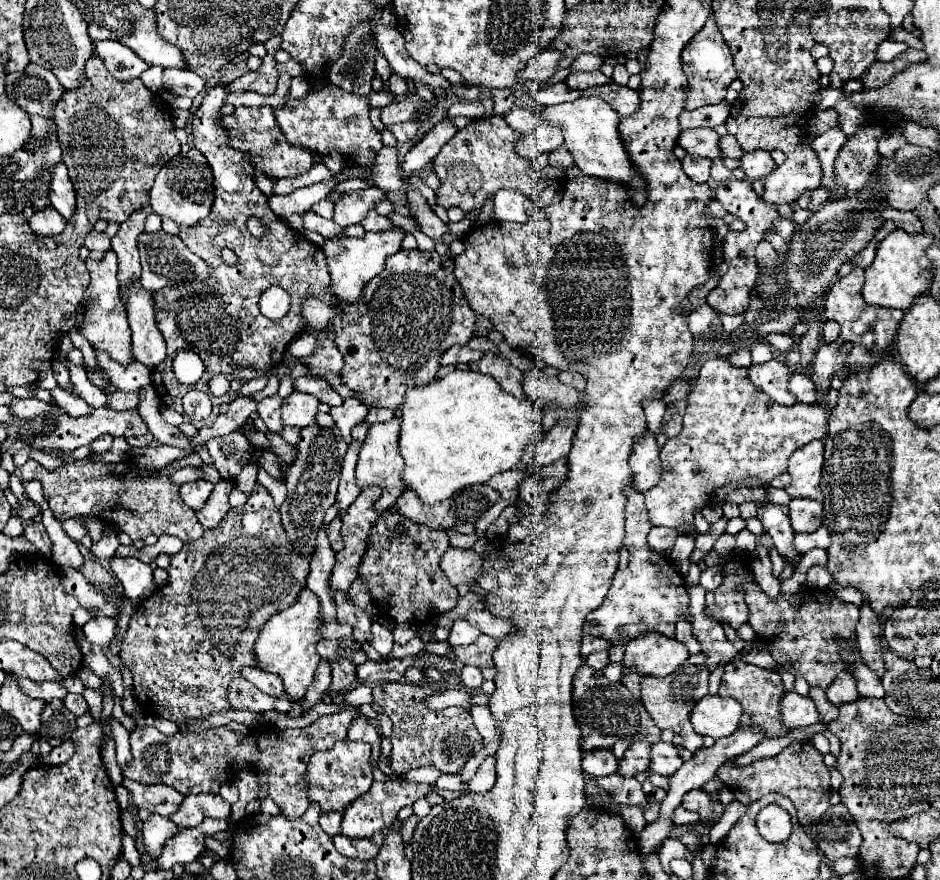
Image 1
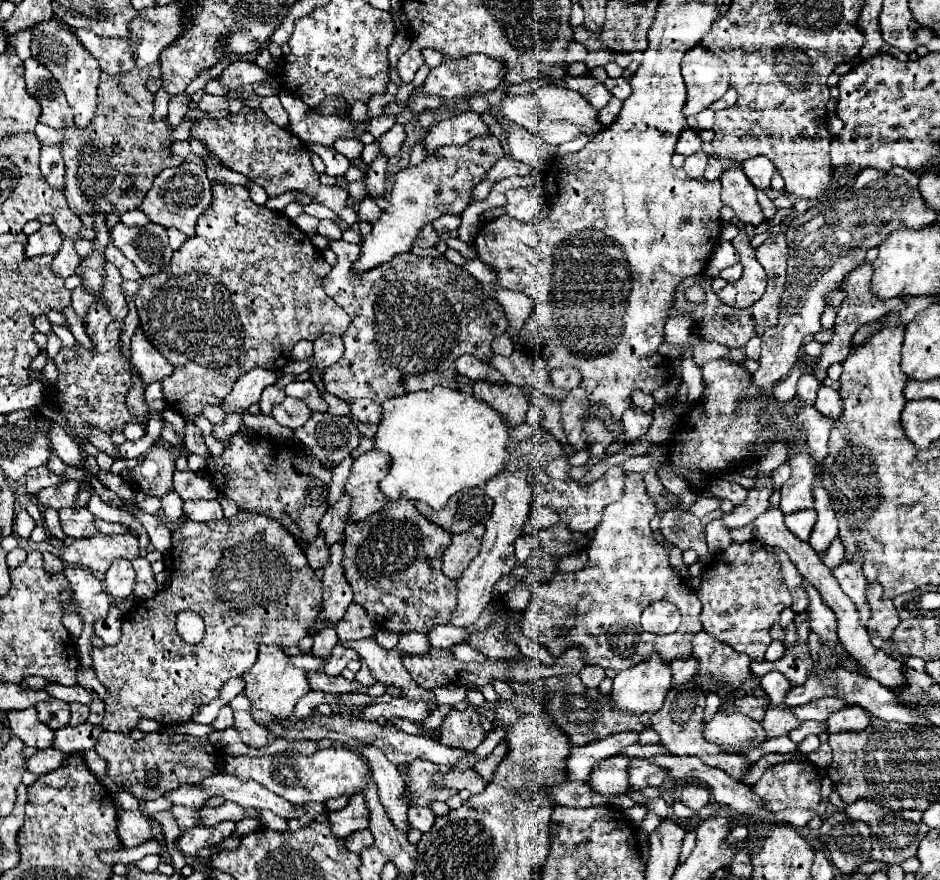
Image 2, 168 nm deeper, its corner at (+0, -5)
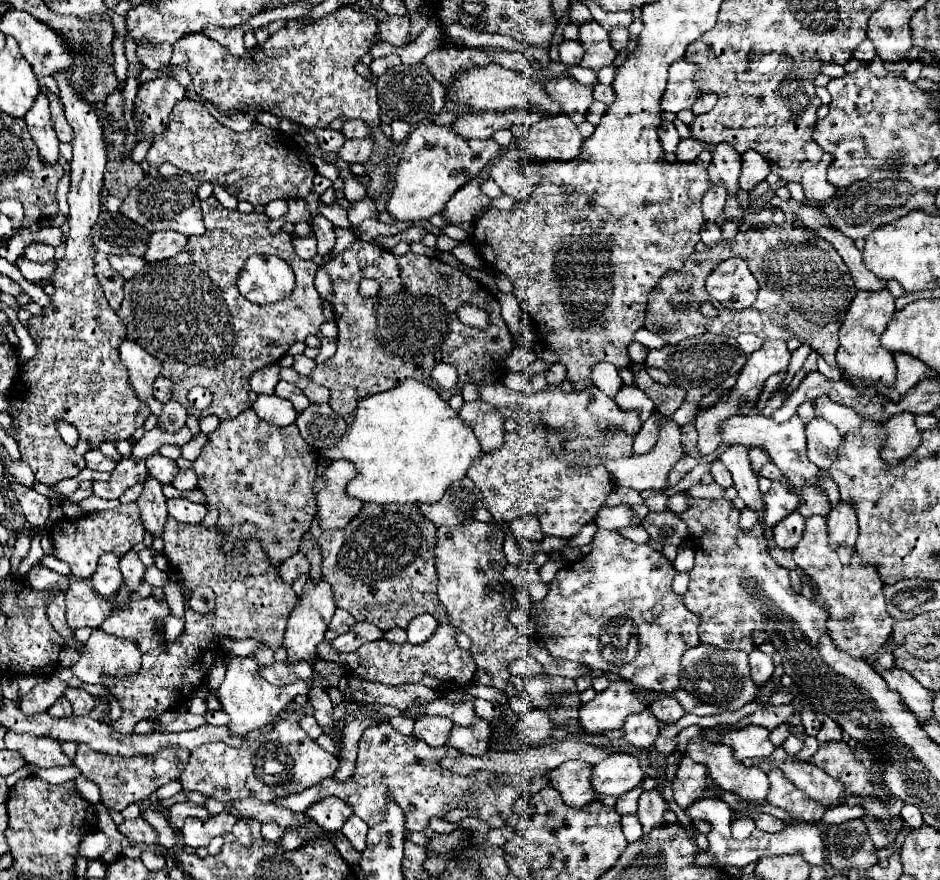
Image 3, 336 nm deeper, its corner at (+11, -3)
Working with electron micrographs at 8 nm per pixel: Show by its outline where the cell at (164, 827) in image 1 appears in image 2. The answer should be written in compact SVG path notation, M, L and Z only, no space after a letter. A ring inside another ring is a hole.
M172 806L172 814L176 816L176 822L182 830L188 830L200 822L200 814L196 808L186 808L186 806Z

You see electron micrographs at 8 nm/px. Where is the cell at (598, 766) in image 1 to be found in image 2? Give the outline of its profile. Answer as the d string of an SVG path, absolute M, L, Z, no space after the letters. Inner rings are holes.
M620 732L620 734L612 734L600 742L592 742L582 748L574 746L572 754L566 762L568 780L586 782L588 774L596 762L602 762L604 758L614 756L618 750L622 750L624 746L630 746L634 742L638 742L638 732Z

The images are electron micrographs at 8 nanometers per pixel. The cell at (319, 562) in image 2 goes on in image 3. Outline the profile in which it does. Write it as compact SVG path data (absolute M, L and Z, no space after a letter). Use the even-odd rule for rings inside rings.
M297 552L293 558L285 560L281 566L279 566L279 574L285 582L293 582L299 574L307 574L309 572L309 562L305 560L305 554L303 552Z

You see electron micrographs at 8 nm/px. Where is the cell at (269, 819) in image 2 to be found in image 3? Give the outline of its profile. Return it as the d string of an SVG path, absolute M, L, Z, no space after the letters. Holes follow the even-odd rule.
M267 822L267 824L261 826L261 836L263 836L265 840L275 842L275 840L279 840L283 834L285 834L285 830L283 830L279 824L275 824L275 822Z

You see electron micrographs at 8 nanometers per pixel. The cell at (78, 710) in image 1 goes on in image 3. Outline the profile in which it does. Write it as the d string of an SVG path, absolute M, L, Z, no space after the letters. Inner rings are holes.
M63 696L49 708L49 714L55 716L55 718L63 718L63 716L71 716L73 714L73 708L69 704L69 700L65 700Z

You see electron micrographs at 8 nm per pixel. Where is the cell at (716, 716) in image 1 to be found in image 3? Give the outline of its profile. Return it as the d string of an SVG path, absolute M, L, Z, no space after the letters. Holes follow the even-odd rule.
M761 726L721 730L719 740L725 742L727 746L731 746L739 760L765 758L775 750L775 746L769 740L769 730L765 730Z

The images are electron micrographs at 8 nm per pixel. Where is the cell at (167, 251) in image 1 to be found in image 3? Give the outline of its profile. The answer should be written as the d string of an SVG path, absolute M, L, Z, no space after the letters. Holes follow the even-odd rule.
M101 212L91 228L97 252L145 256L151 234L145 226L125 218L119 212Z

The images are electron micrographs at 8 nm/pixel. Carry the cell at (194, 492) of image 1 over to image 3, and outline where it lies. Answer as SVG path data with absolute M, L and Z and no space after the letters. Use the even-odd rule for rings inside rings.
M153 454L147 458L147 470L153 478L157 478L161 484L173 484L173 476L177 476L179 466L175 460L169 460L165 456Z

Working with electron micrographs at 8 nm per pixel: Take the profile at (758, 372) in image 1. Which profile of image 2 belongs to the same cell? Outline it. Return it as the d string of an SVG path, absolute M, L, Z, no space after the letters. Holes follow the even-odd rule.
M810 406L798 408L798 418L806 432L808 452L812 454L812 458L816 458L816 462L822 462L828 454L828 440L830 440L830 430L834 428L834 422L830 418L824 418L820 412L816 412Z

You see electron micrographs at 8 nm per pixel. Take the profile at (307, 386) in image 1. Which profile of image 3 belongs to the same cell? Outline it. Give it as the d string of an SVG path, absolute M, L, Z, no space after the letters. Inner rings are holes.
M279 380L277 388L275 388L275 394L281 396L281 398L287 398L287 400L295 406L297 412L303 412L303 410L311 404L311 402L307 400L307 396L305 396L295 384L289 384L289 382L283 382L283 380Z

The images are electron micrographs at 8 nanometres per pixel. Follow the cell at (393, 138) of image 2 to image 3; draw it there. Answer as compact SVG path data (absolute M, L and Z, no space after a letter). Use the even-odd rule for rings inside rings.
M353 138L353 140L347 140L343 144L343 148L339 150L337 156L341 160L345 160L347 164L355 164L355 162L361 162L363 164L363 162L369 160L369 156L373 152L373 144L375 144L373 138L365 138L365 140Z

